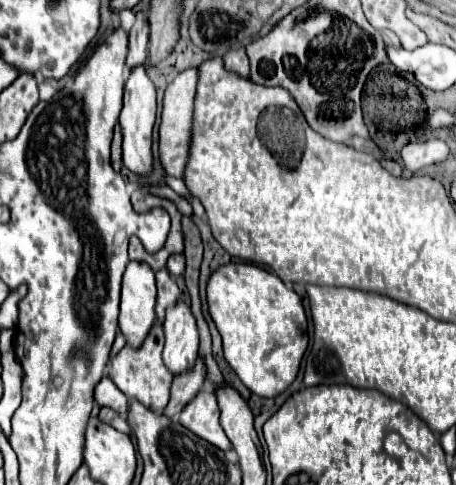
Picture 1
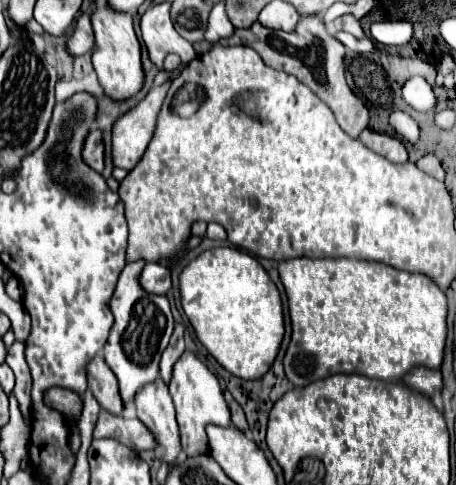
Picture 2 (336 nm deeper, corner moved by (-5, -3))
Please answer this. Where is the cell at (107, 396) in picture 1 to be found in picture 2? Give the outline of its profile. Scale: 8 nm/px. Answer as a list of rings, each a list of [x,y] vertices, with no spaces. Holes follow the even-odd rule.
[[[48,388],[44,392],[44,404],[74,420],[78,420],[82,412],[82,398],[68,388]]]

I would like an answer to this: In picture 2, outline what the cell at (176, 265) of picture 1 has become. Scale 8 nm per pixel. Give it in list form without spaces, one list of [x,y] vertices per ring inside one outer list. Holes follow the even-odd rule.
[[[148,262],[144,266],[144,270],[140,272],[138,282],[146,292],[152,292],[152,294],[166,294],[170,290],[170,286],[172,286],[170,270],[156,264],[156,262]]]

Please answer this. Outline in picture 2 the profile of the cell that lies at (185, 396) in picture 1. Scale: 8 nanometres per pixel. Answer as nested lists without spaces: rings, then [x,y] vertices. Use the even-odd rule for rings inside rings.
[[[133,401],[129,403],[129,413],[123,416],[102,410],[94,428],[94,438],[112,438],[136,452],[154,450],[156,442],[152,440],[152,434],[148,434],[148,428],[144,428],[135,416],[133,404]]]

